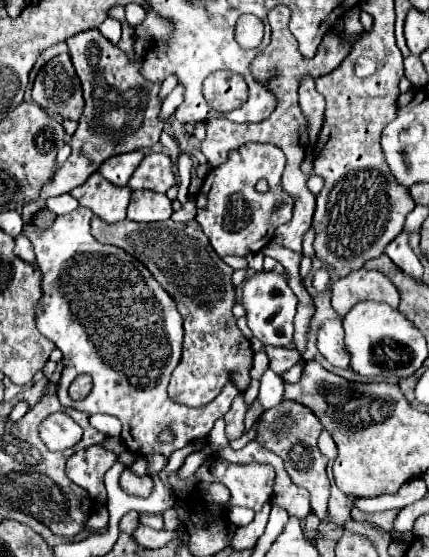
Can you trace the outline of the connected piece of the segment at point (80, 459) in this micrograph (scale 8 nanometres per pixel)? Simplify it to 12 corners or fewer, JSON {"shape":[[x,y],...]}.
{"shape":[[94,444],[74,452],[66,476],[106,504],[104,474],[116,454]]}

